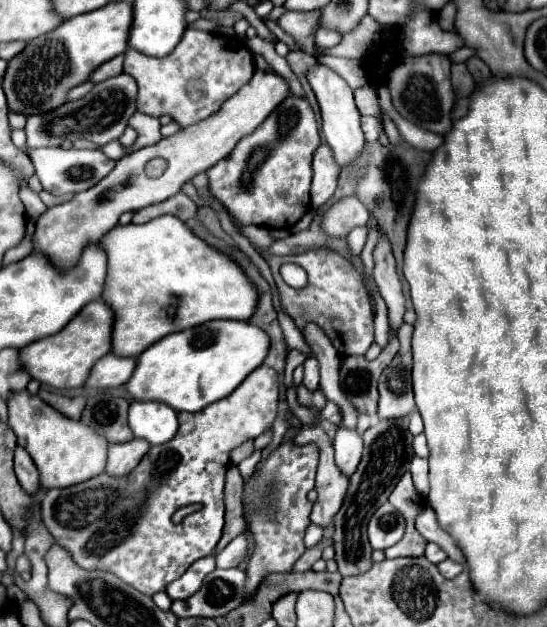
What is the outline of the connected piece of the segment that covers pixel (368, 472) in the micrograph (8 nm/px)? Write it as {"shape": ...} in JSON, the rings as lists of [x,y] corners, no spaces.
{"shape":[[[381,420],[375,426],[367,428],[363,434],[363,460],[357,468],[357,472],[349,480],[349,490],[345,496],[345,502],[341,510],[335,516],[335,534],[333,534],[333,546],[335,546],[335,560],[339,564],[339,574],[345,576],[359,576],[371,568],[371,546],[367,540],[367,524],[373,512],[387,502],[389,494],[393,492],[395,484],[399,482],[399,476],[407,472],[409,462],[413,458],[413,434],[407,428],[409,420]]]}

